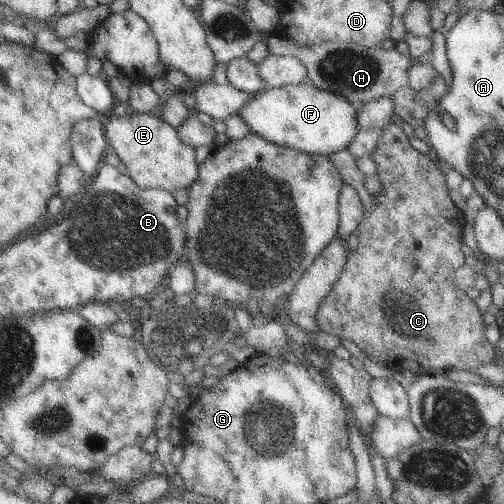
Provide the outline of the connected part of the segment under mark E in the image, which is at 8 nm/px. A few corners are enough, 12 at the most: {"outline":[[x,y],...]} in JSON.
{"outline":[[152,113],[110,115],[108,147],[141,189],[199,177],[194,147]]}

